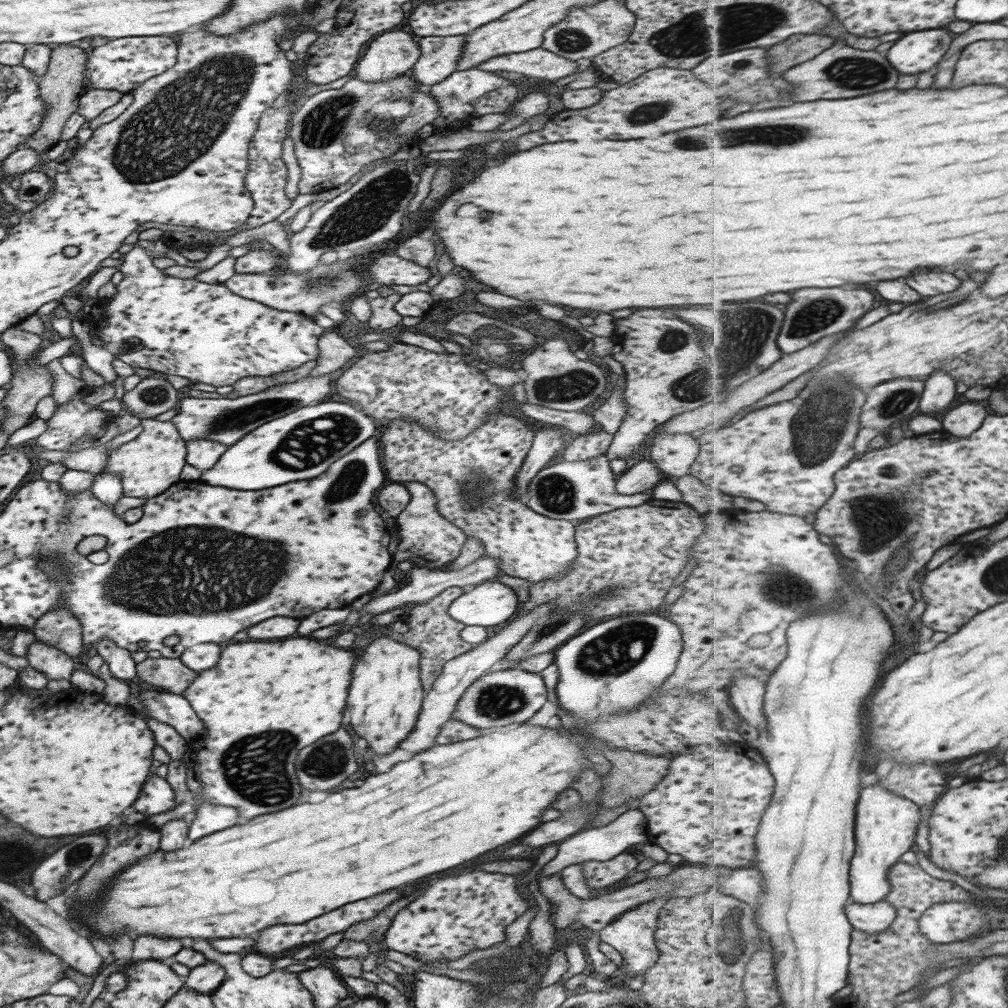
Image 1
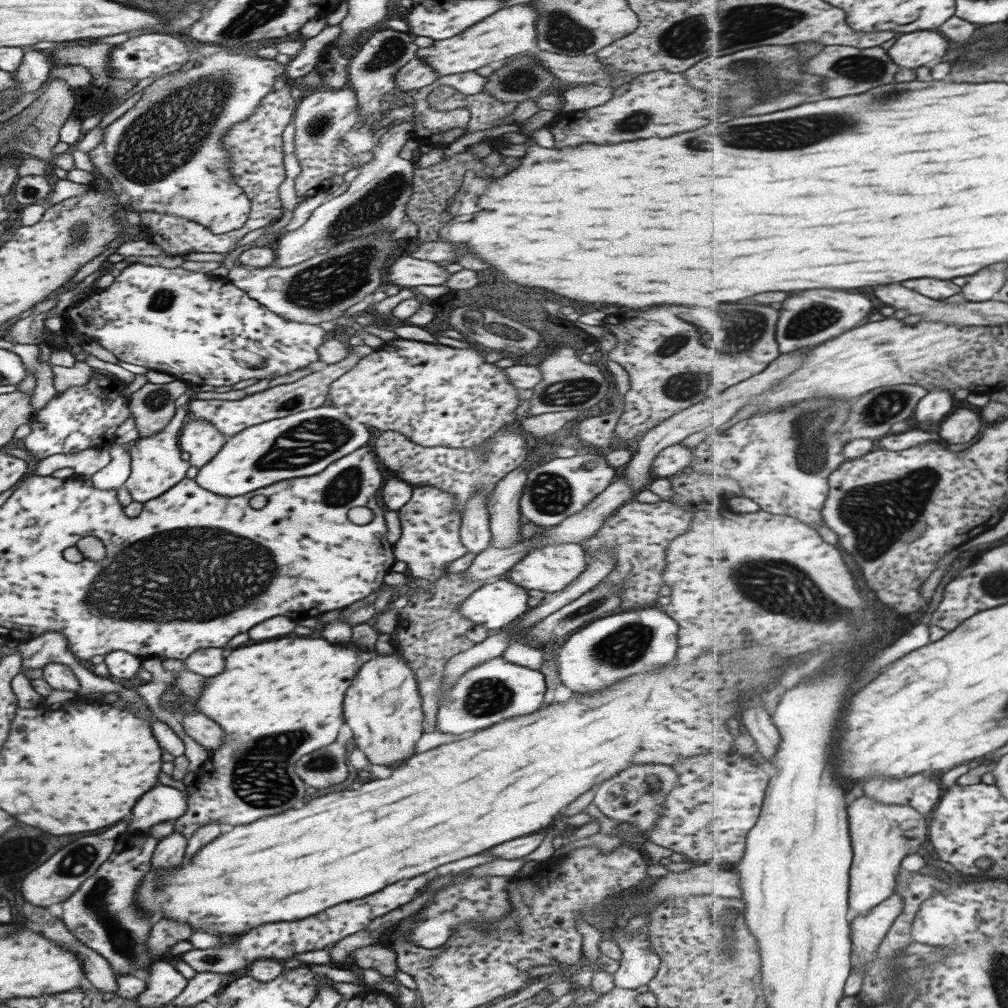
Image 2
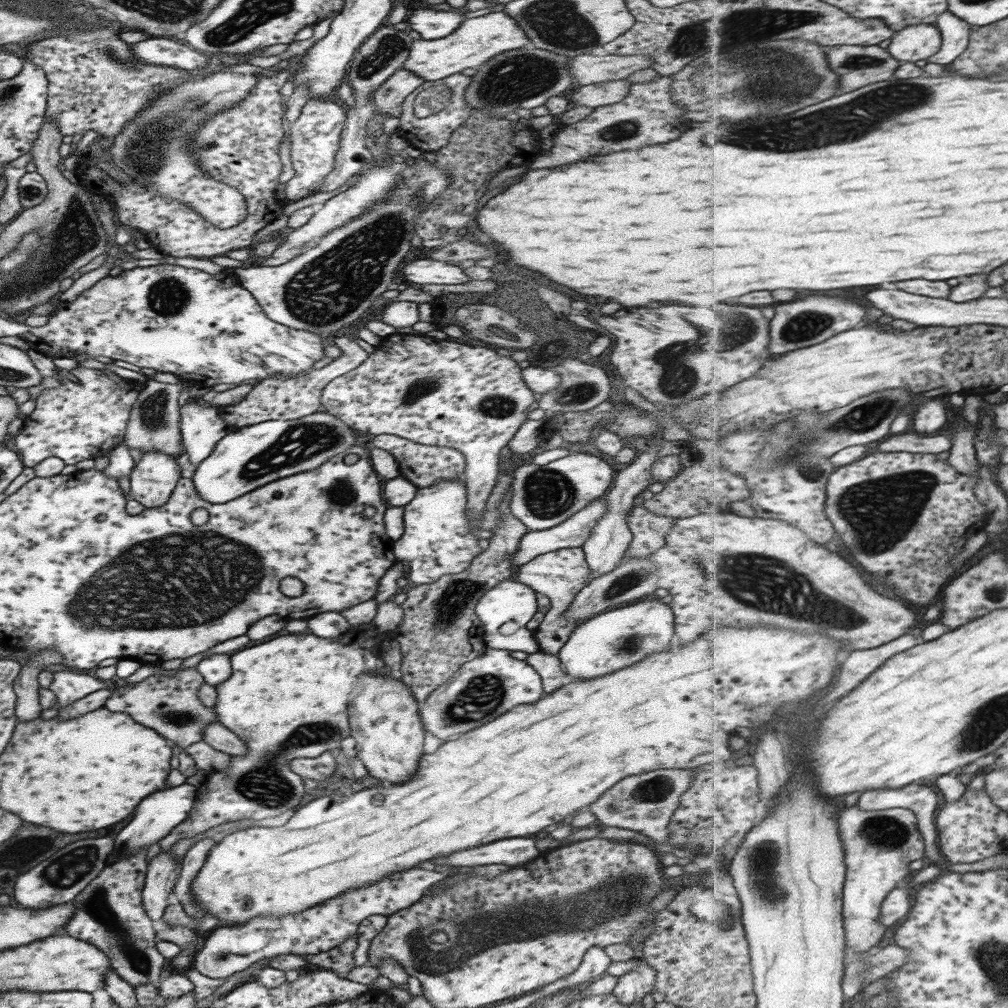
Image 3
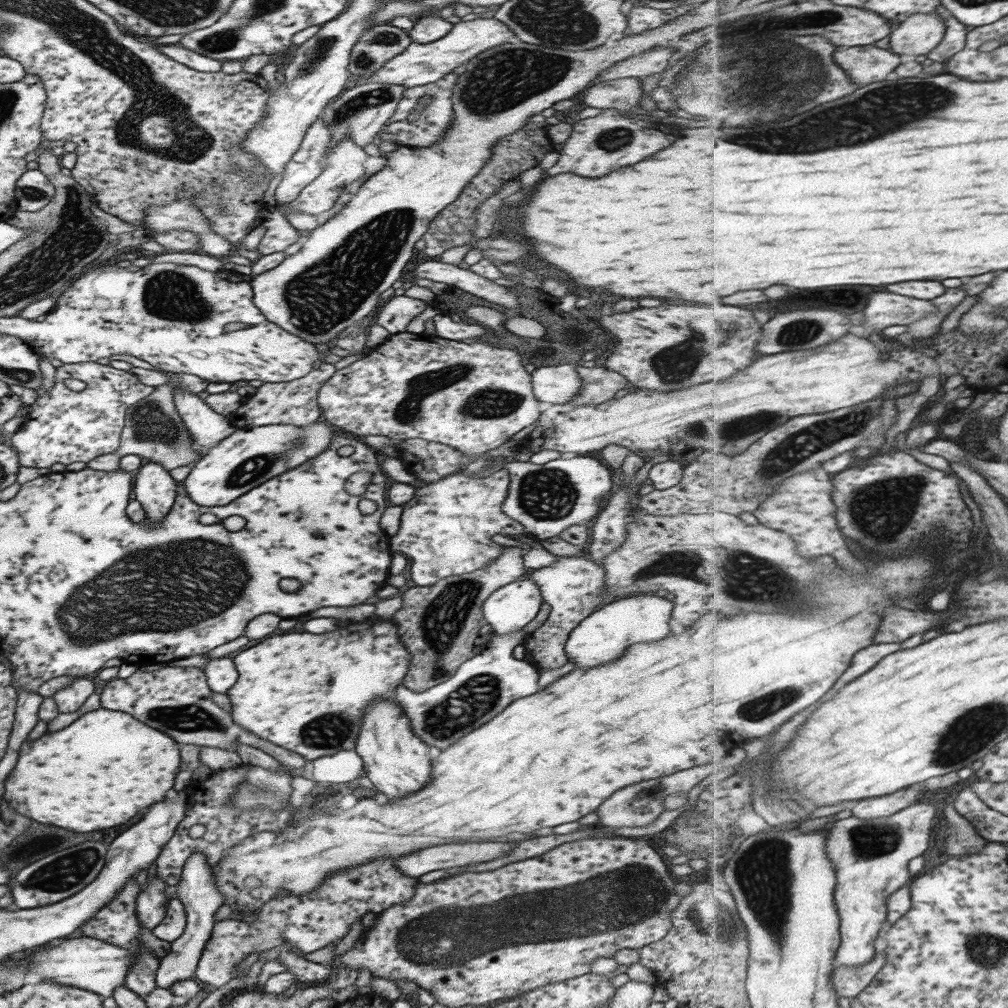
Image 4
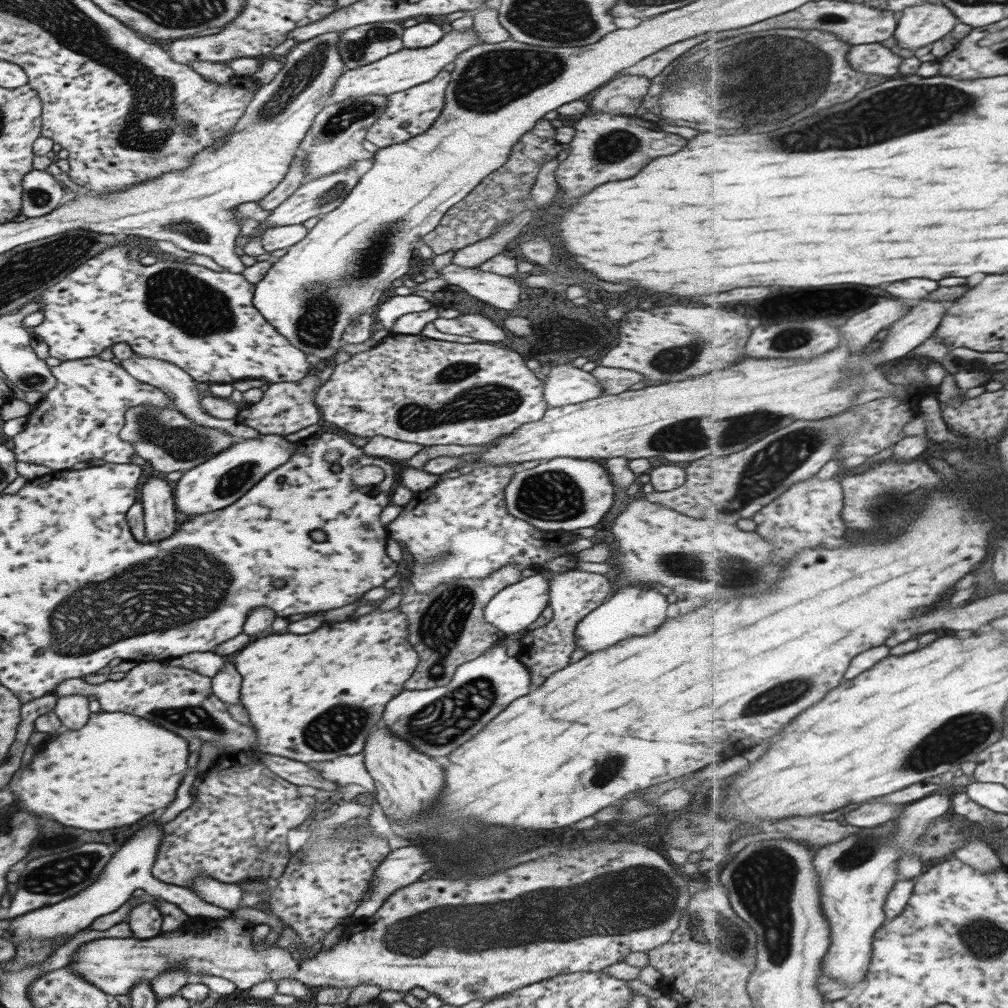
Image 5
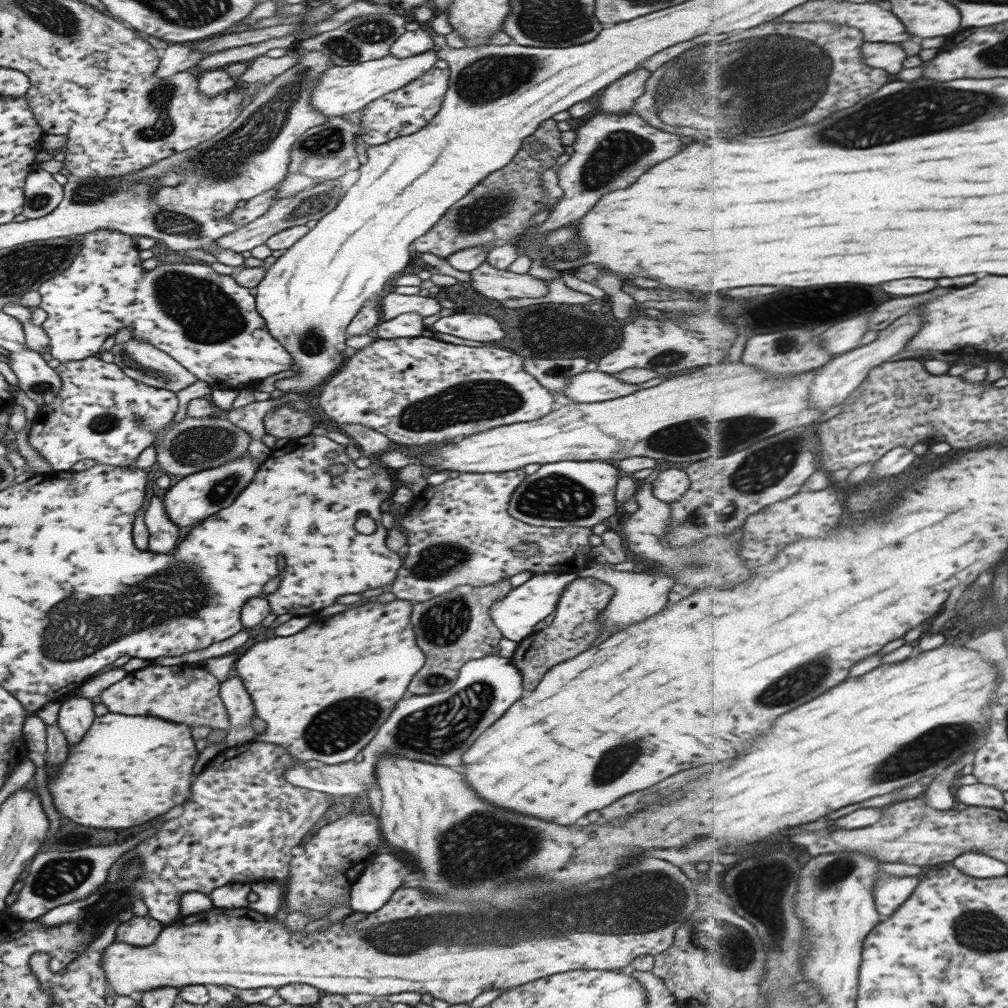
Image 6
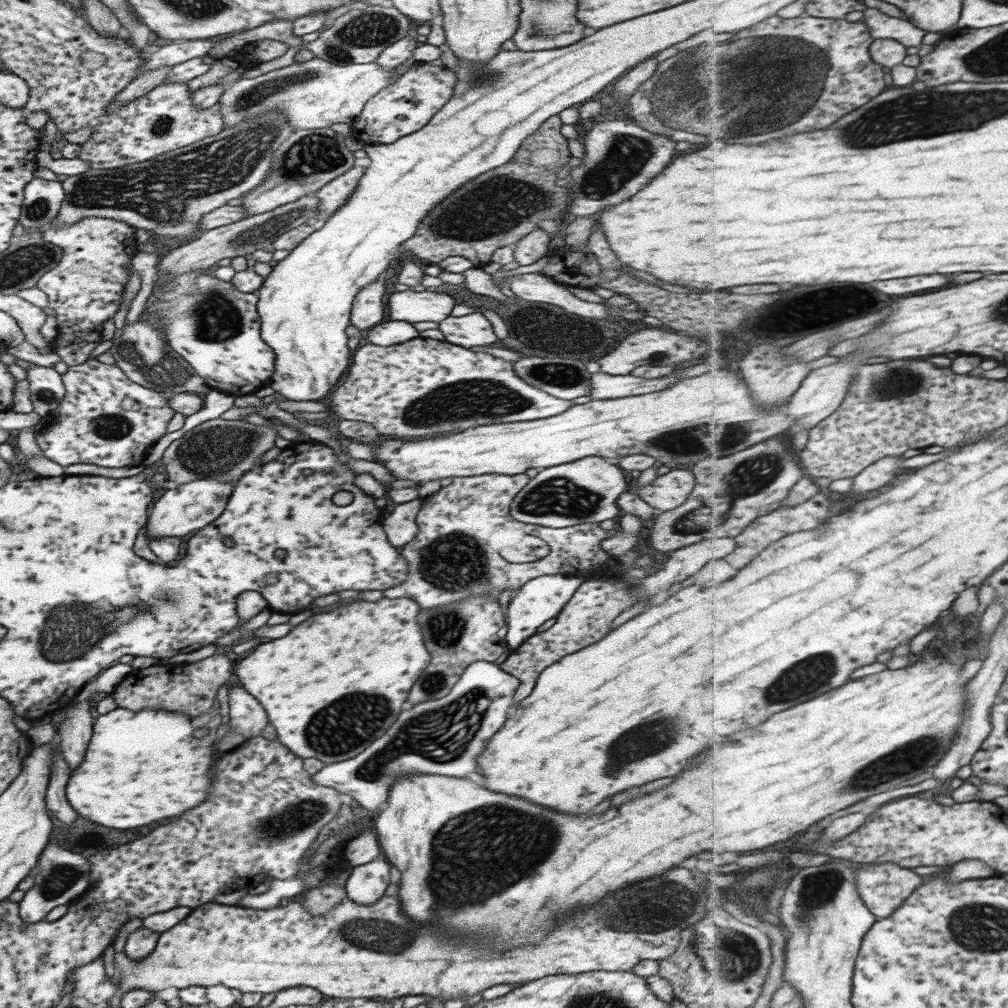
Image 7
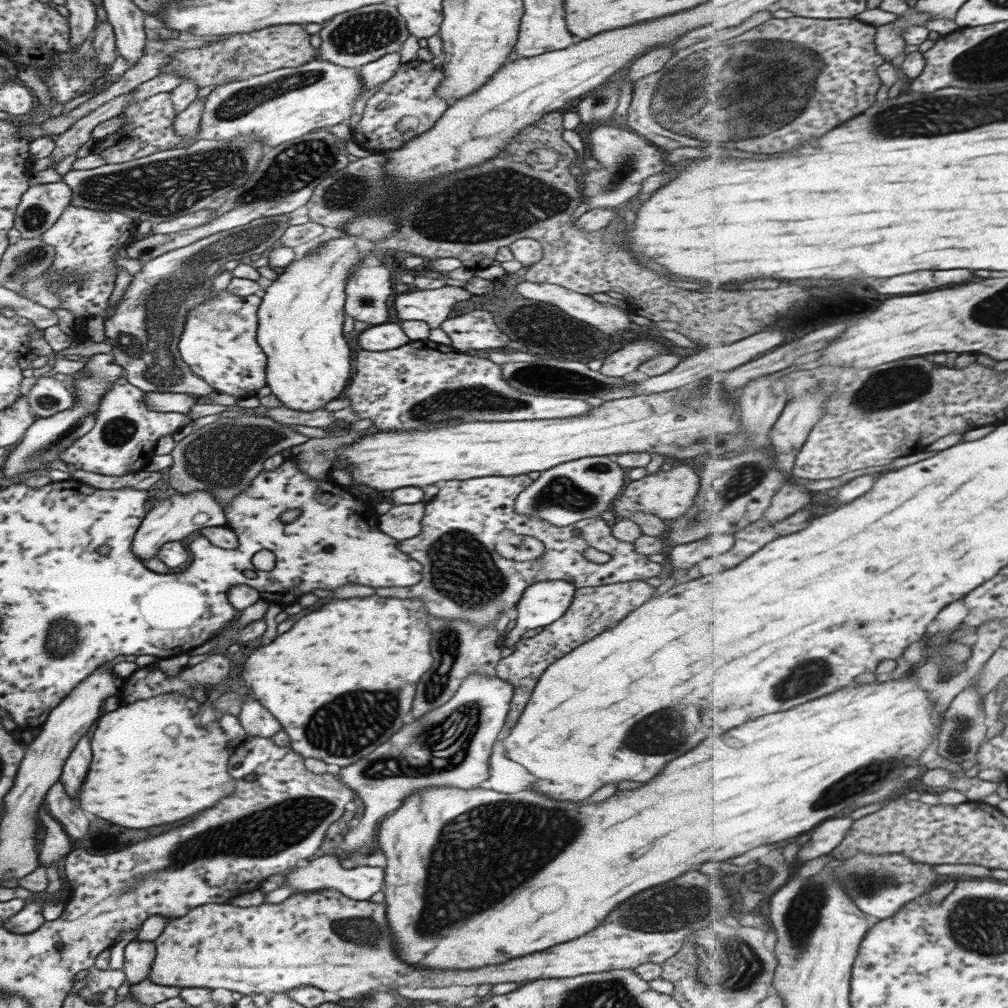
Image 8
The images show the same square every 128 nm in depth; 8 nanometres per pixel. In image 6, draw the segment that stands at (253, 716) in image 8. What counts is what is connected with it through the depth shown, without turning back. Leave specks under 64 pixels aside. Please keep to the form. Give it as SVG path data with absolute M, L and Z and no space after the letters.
M237 676L227 678L218 686L218 695L222 700L228 714L229 726L226 728L226 748L239 746L252 740L256 733L251 728L249 721L253 716L253 706L247 692L241 686Z

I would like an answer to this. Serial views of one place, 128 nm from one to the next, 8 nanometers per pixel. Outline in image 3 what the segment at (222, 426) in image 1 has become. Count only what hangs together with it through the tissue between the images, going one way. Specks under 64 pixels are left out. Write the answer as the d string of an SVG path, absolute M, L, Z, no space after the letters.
M337 337L333 345L342 352L338 358L335 358L319 368L319 370L310 369L307 373L299 375L298 378L289 378L287 380L276 380L273 378L260 380L255 383L248 394L237 404L231 406L221 406L219 408L212 406L217 416L225 422L230 429L240 429L244 426L251 426L255 422L265 422L285 418L301 418L308 414L313 414L322 409L320 404L320 395L323 387L336 377L339 377L361 365L361 362L367 359L367 352L353 343L353 338Z

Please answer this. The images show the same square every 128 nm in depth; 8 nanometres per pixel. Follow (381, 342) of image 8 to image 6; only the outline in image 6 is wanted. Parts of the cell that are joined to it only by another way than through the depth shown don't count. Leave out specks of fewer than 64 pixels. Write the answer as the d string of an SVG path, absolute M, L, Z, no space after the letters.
M413 313L399 314L391 320L386 320L373 329L372 335L379 340L393 338L415 338L425 329L422 316Z

